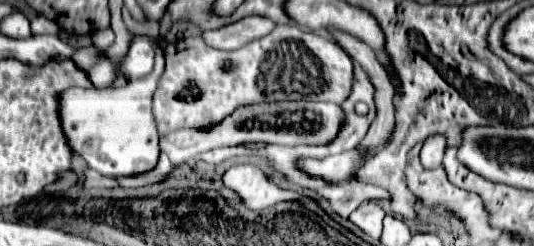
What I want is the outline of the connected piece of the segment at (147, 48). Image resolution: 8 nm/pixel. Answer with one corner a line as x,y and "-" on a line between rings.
135,37
119,69
127,79
137,79
153,71
153,45
151,37

